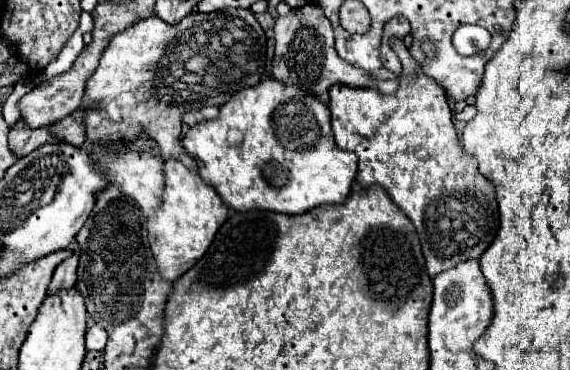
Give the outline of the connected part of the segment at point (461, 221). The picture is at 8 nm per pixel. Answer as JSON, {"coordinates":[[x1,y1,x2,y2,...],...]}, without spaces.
{"coordinates":[[391,39,391,47,403,63,403,75,397,91,393,95,383,95,377,93,377,89,353,89,347,85,333,85,329,89,333,133,339,149,353,151,359,157,357,183,361,187,367,187,371,183,383,185,397,207,413,221,423,251,427,255,427,271,431,277,435,277,437,273,451,269,461,261,479,259,483,251,491,245,499,231,495,187,487,177,479,173,477,161,463,151,451,121,453,115,443,87,423,73,421,65,411,57,403,41]]}

